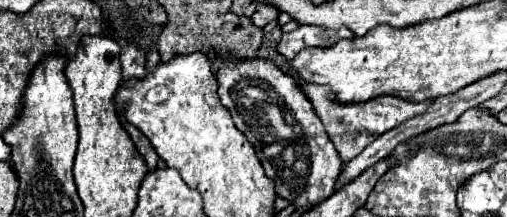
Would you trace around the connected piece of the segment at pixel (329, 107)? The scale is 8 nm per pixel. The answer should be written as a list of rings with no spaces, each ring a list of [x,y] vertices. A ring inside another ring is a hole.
[[[300,82],[300,88],[310,98],[310,102],[314,106],[316,114],[320,116],[330,140],[338,148],[342,162],[348,162],[354,156],[358,156],[366,146],[378,137],[377,134],[380,136],[394,126],[426,112],[426,108],[430,106],[430,100],[426,104],[414,104],[414,102],[408,102],[408,100],[402,100],[402,98],[396,98],[396,96],[378,96],[374,100],[368,100],[366,104],[338,104],[334,100],[334,94],[328,88],[304,84],[304,82]]]

